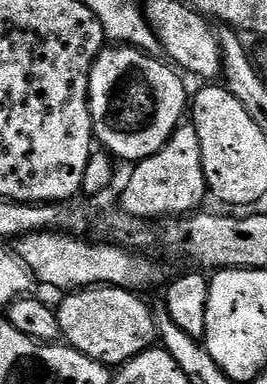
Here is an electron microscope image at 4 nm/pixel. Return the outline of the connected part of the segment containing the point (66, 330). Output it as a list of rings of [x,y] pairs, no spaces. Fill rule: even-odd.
[[[104,286],[83,288],[62,295],[61,305],[56,305],[55,311],[64,343],[106,366],[120,366],[154,347],[159,337],[153,321],[153,308],[137,296],[140,295],[128,288]]]

